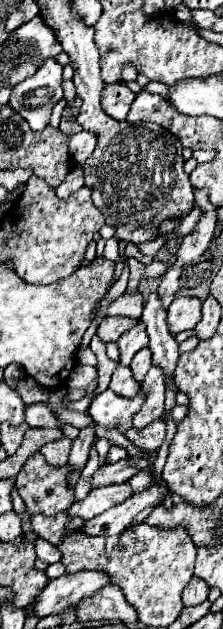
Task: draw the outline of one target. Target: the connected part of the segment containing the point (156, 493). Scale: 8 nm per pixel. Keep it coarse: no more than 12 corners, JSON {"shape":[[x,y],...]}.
{"shape":[[150,485],[124,503],[84,521],[86,535],[120,535],[146,507],[168,495]]}

